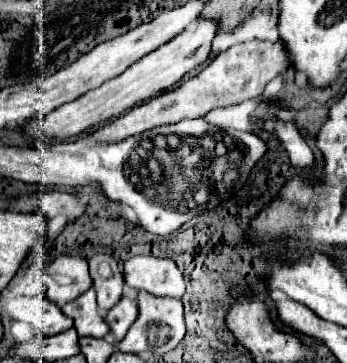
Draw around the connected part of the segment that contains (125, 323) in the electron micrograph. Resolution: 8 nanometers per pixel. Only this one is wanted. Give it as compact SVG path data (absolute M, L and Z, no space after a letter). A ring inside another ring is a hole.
M126 295L122 297L122 303L118 303L114 309L110 309L106 313L106 323L110 327L110 333L112 333L112 339L114 339L114 345L120 343L124 339L124 335L128 333L130 325L136 321L136 301L134 299L128 299Z

